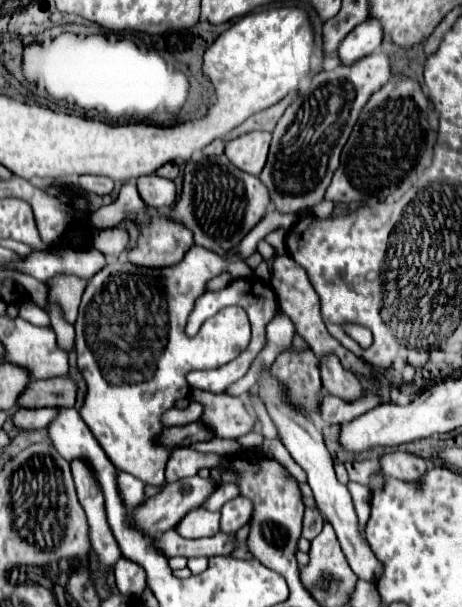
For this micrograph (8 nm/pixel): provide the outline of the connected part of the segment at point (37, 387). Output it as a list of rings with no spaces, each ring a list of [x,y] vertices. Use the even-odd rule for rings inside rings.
[[[70,376],[50,380],[34,380],[20,396],[22,408],[72,408],[76,402],[78,386]]]

